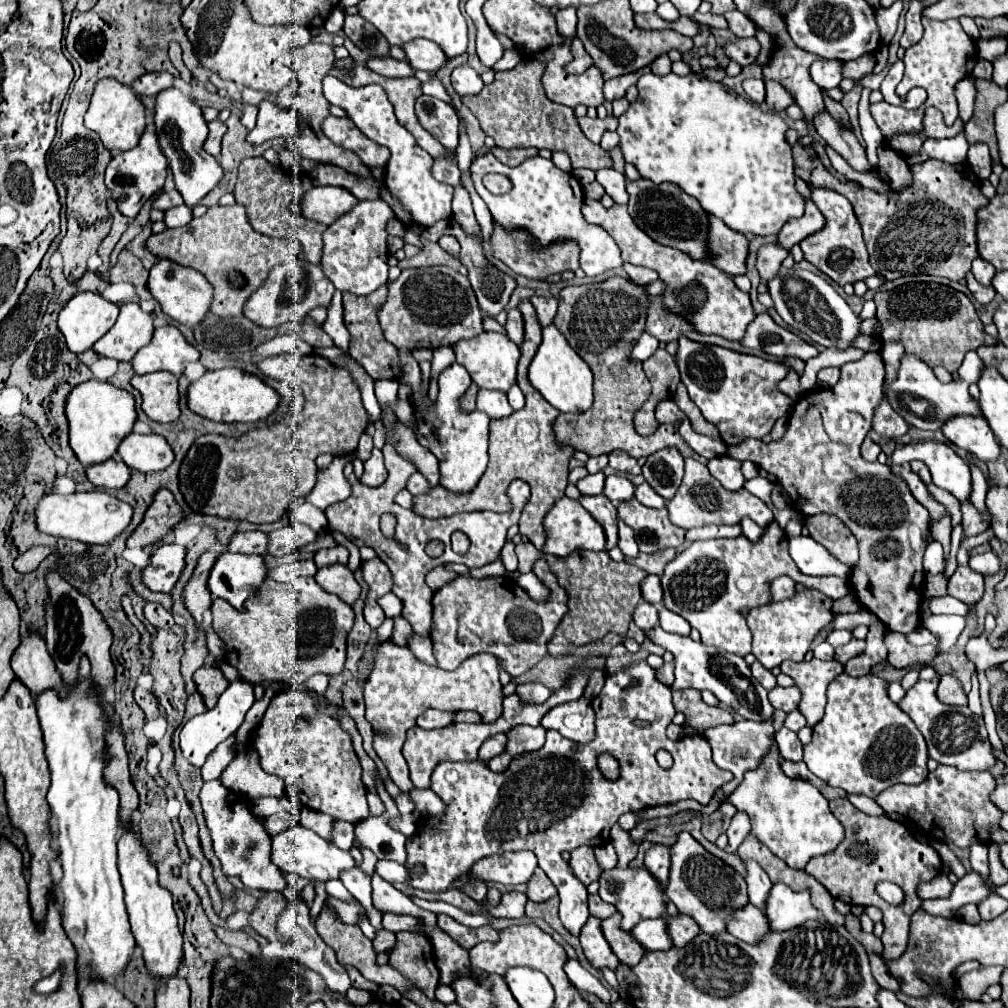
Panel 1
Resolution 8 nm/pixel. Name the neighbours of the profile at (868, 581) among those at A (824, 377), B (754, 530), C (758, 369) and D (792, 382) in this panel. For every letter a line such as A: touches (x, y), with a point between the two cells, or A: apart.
A: touches (834, 384)
B: apart
C: touches (744, 440)
D: touches (800, 396)

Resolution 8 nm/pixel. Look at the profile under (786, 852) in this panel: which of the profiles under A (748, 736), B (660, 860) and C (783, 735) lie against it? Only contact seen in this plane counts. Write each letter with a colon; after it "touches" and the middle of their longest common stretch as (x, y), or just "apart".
A: touches (752, 769)
B: apart
C: touches (778, 751)

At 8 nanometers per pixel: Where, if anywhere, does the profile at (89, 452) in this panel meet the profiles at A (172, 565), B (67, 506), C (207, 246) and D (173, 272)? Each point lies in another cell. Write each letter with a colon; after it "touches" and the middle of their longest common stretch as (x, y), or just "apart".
A: apart
B: apart
C: apart
D: apart

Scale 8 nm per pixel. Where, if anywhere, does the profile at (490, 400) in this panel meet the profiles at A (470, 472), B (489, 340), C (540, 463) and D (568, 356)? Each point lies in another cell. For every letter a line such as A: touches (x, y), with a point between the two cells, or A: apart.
A: touches (484, 413)
B: touches (493, 389)
C: touches (503, 417)
D: apart

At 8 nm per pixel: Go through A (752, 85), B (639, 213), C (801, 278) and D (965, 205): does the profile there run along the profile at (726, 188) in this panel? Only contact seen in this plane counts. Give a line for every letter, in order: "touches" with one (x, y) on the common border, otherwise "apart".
A: touches (749, 99)
B: touches (678, 187)
C: apart
D: touches (793, 161)

